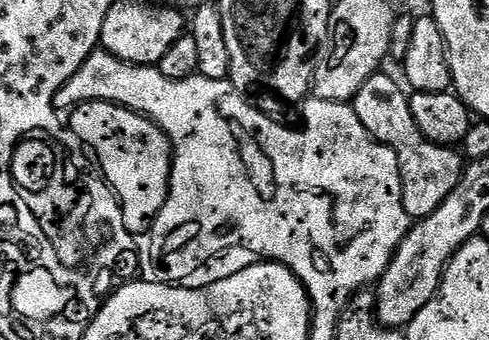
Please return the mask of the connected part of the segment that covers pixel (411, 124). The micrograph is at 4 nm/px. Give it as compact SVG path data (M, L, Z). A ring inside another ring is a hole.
M379 71L373 74L362 85L352 104L372 139L394 149L399 163L403 208L411 220L419 221L429 216L454 191L464 176L466 161L457 148L431 143L422 136L414 121L409 94L405 94L405 88L385 73Z

